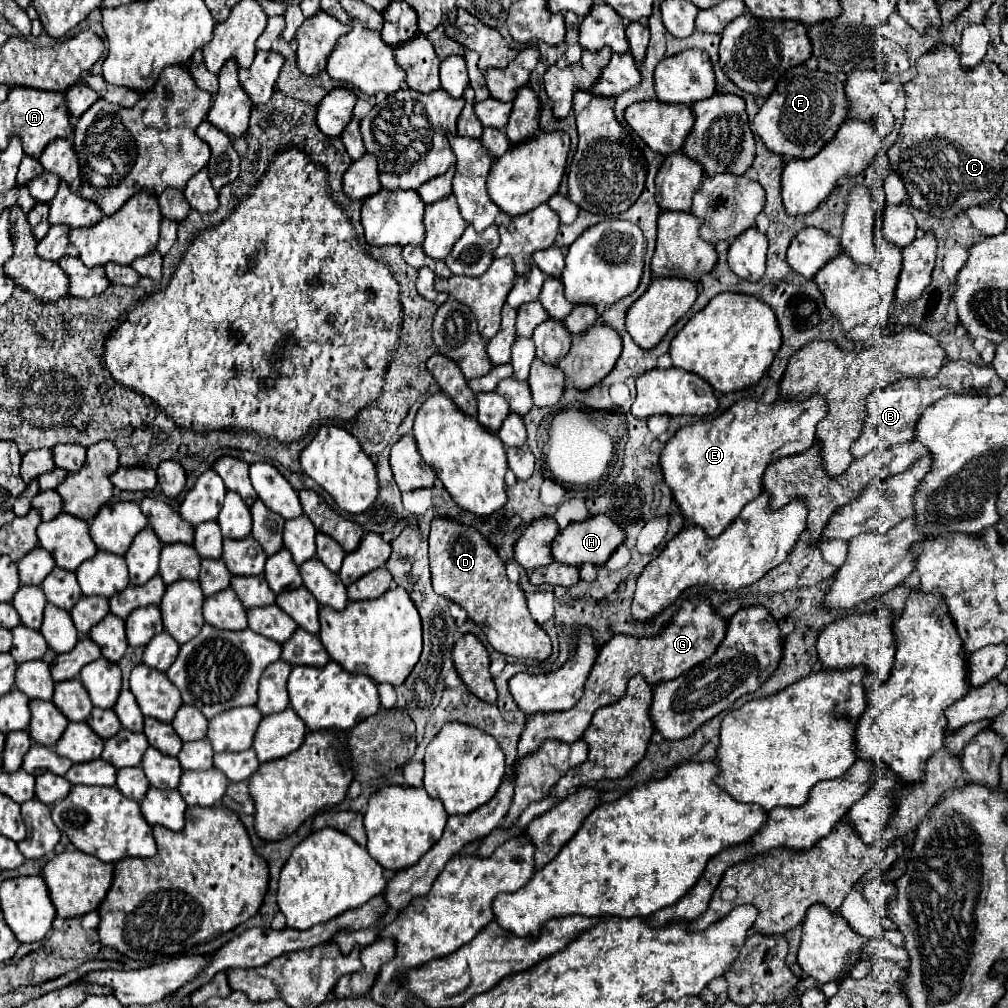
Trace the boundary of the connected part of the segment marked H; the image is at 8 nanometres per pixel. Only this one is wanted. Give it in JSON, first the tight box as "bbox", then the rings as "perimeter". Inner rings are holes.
{"bbox":[552,515,626,565],"perimeter":[[[592,515],[586,521],[580,523],[570,523],[566,529],[562,529],[554,543],[552,543],[552,555],[554,561],[564,563],[564,565],[582,565],[582,563],[594,563],[594,565],[604,565],[610,555],[616,551],[620,543],[624,543],[626,533],[618,523],[610,521],[604,515]]]}

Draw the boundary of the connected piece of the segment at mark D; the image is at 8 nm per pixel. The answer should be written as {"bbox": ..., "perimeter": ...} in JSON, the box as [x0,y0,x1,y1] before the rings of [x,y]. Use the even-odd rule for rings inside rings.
{"bbox":[430,517,552,661],"perimeter":[[[436,517],[430,529],[430,571],[434,591],[464,607],[468,617],[482,627],[498,653],[538,661],[544,661],[552,653],[550,637],[530,617],[524,591],[506,577],[506,567],[496,547],[474,527],[448,517]]]}

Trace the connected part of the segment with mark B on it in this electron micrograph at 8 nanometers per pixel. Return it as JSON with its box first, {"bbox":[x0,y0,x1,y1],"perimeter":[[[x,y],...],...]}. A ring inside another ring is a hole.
{"bbox":[852,361,1004,457],"perimeter":[[[948,361],[940,369],[936,377],[930,377],[926,381],[916,377],[906,377],[894,381],[894,385],[888,385],[882,391],[876,391],[868,397],[868,415],[862,427],[860,439],[852,445],[852,455],[862,457],[875,449],[888,449],[896,443],[906,443],[914,439],[914,425],[918,423],[918,417],[934,405],[934,401],[942,399],[948,393],[960,393],[968,389],[988,389],[990,393],[998,395],[1004,391],[1004,381],[998,377],[998,373],[992,367],[980,367],[976,363],[968,361]]]}

